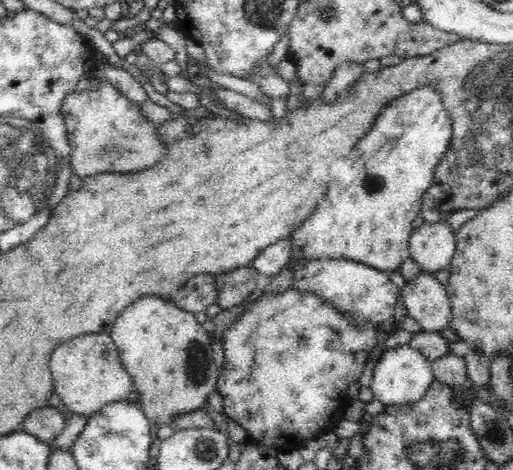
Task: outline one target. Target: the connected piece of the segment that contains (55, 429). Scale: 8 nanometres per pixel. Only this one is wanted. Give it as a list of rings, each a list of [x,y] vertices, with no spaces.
[[[45,406],[35,409],[25,420],[21,429],[27,434],[34,435],[43,443],[51,444],[65,429],[64,414],[56,407]]]

